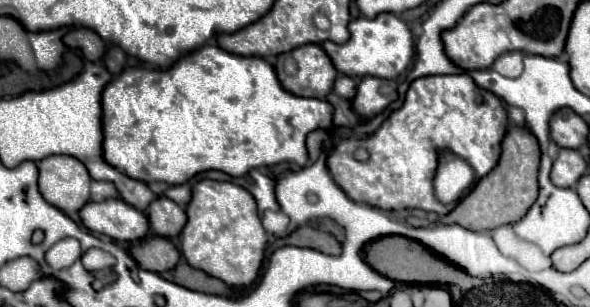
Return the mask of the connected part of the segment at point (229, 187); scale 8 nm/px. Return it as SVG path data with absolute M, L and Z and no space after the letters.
M201 180L191 190L191 202L185 208L187 224L181 232L181 254L187 264L195 270L203 270L207 276L223 280L229 288L247 288L251 286L261 270L263 252L267 244L267 234L259 220L255 198L241 186L233 182L215 182L215 180Z

